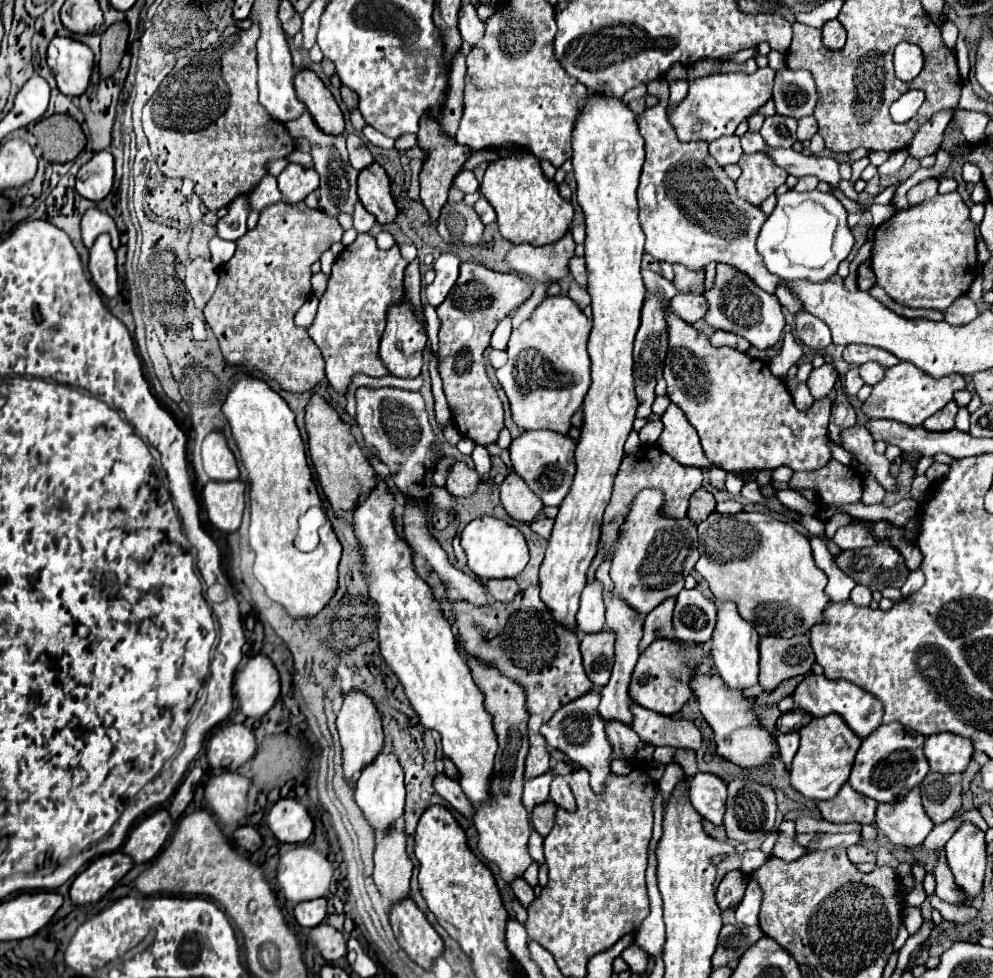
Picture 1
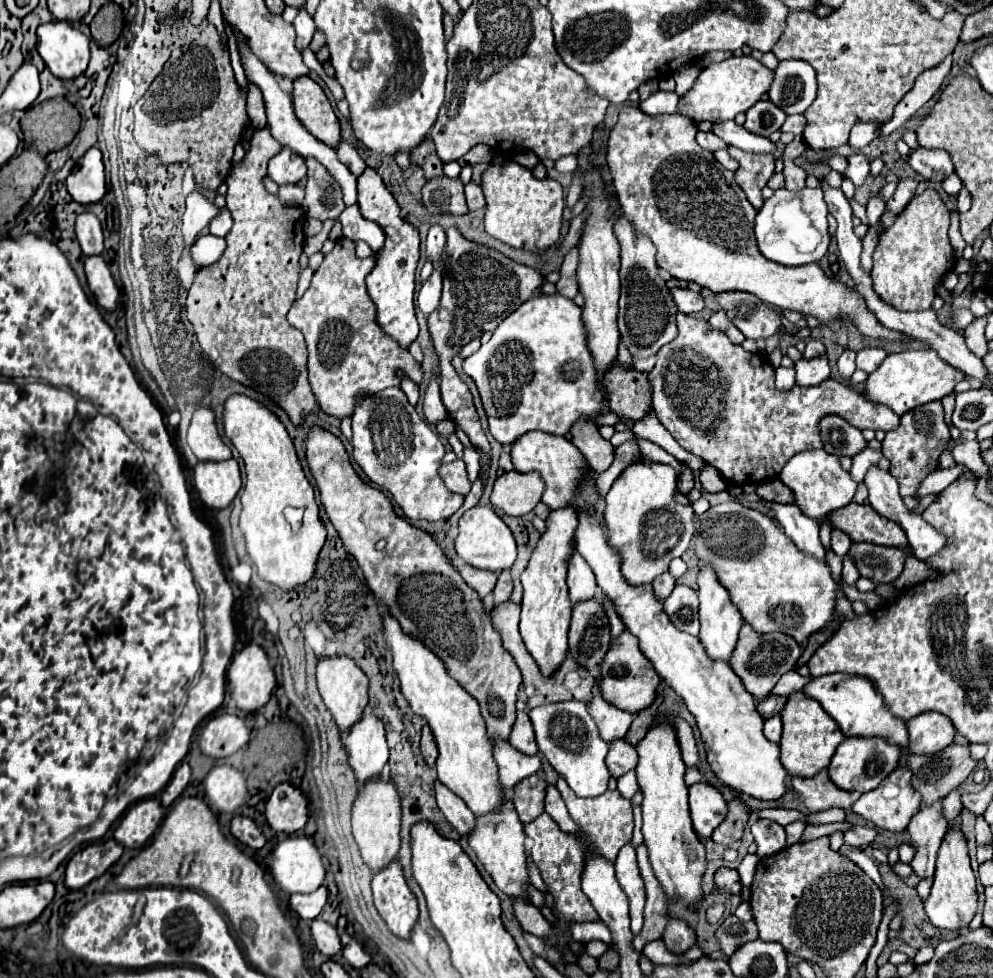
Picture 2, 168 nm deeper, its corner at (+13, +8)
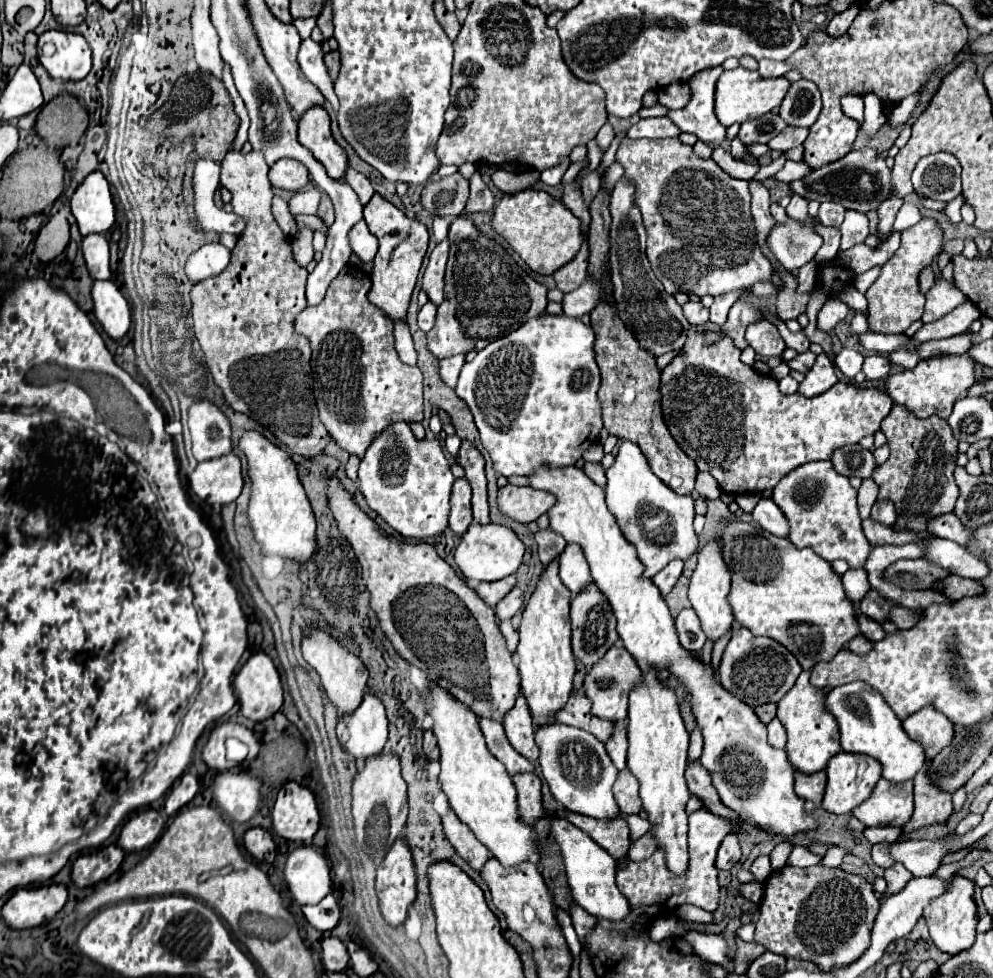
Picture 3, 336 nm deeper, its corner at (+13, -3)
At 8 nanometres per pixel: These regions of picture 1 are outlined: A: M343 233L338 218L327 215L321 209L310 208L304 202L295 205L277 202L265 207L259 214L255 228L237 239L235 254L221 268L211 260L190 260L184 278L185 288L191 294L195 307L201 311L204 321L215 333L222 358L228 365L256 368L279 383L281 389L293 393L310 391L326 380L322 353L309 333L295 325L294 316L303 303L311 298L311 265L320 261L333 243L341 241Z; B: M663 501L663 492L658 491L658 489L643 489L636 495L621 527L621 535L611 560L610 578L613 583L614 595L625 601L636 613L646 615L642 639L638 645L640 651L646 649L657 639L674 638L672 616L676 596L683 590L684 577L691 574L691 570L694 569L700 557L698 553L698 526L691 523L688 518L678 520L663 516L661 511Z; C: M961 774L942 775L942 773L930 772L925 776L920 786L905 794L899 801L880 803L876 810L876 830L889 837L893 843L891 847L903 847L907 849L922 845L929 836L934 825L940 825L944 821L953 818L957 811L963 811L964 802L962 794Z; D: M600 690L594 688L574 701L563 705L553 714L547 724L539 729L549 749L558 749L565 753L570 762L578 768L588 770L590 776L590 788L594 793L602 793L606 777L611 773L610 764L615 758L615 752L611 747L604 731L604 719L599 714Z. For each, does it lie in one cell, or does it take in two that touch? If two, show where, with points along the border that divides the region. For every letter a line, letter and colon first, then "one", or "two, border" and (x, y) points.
A: two, border (218, 268), (216, 287), (201, 311)
B: two, border (675, 598), (673, 596), (667, 598), (661, 604), (657, 604), (646, 615)
C: two, border (920, 786), (921, 804), (933, 825)
D: one

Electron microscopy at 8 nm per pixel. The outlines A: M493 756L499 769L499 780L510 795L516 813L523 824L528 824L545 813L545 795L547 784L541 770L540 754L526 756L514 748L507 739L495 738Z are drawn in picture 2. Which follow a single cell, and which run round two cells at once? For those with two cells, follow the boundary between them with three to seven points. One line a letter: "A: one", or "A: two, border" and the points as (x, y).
A: two, border (539, 771), (522, 778), (512, 788), (511, 793)

